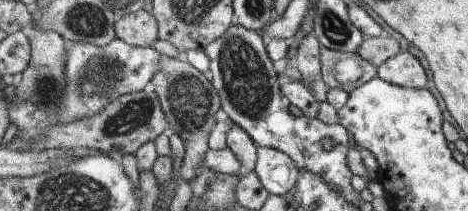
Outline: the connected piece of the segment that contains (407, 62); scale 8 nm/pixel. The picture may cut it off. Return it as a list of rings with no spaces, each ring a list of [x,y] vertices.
[[[401,50],[400,53],[378,68],[378,76],[383,81],[405,88],[427,88],[427,75],[421,63],[409,53]]]

